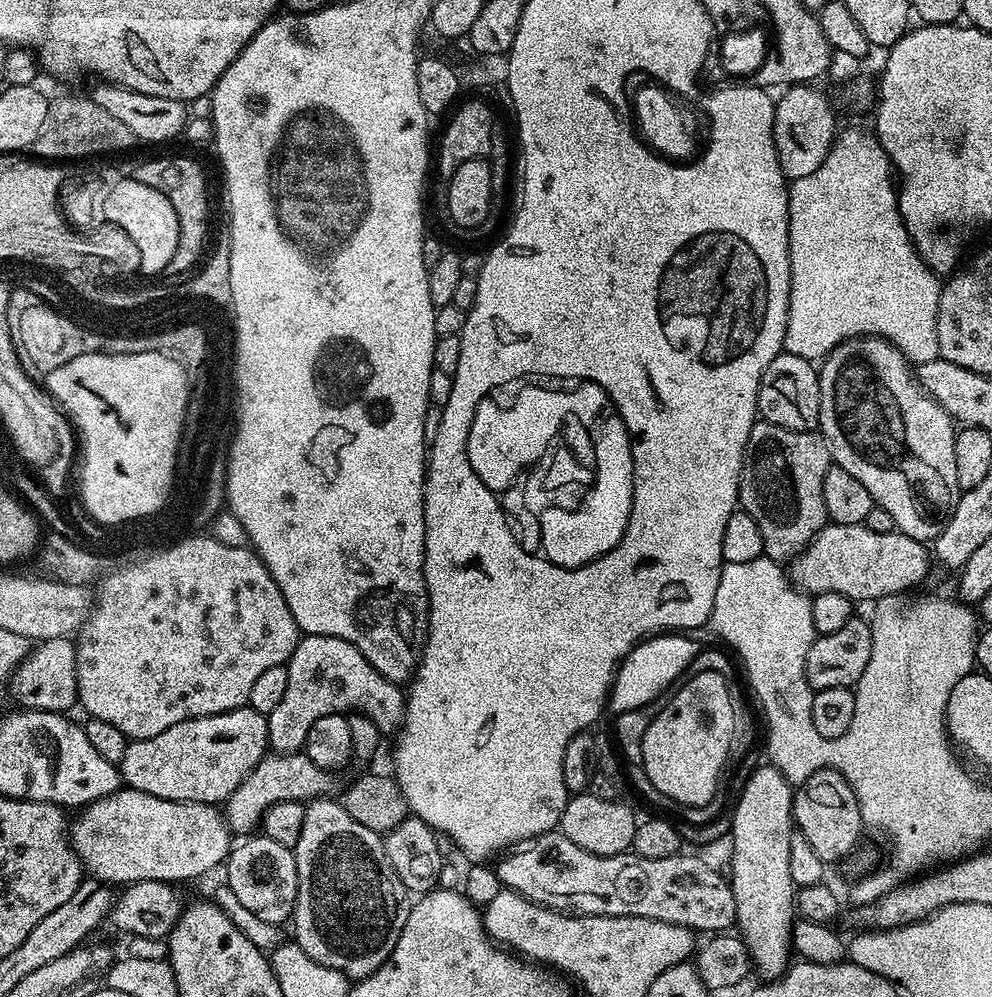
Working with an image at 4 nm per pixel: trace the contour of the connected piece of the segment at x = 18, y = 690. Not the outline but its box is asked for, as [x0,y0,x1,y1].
[10,637,78,714]

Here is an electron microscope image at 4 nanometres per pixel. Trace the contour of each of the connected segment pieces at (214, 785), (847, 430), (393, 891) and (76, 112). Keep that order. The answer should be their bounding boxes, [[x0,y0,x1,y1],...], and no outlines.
[[118,707,269,805],[818,336,961,542],[290,798,410,981],[31,96,137,162]]

